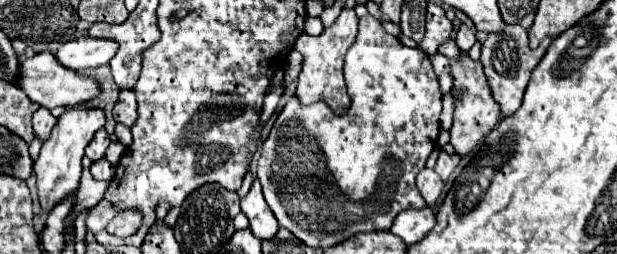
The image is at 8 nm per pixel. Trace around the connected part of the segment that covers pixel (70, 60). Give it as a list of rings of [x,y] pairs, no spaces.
[[[90,35],[66,41],[58,51],[56,59],[62,67],[82,71],[88,67],[100,67],[116,55],[116,41],[96,39]]]

